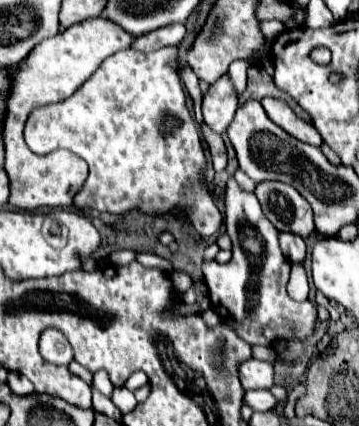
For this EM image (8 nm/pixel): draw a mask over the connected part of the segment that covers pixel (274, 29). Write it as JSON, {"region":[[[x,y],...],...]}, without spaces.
{"region":[[[278,20],[263,21],[261,22],[261,28],[268,41],[274,41],[276,36],[286,30],[284,24]]]}

